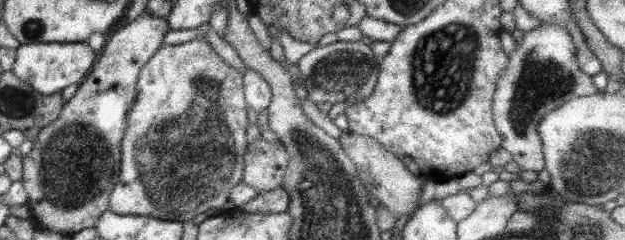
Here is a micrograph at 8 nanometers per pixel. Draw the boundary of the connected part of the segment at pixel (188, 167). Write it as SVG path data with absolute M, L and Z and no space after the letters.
M194 38L188 42L176 45L161 44L154 55L140 68L136 85L134 103L128 110L126 127L121 141L120 176L108 196L109 211L115 215L145 216L159 221L170 221L183 224L191 221L197 215L205 213L210 208L221 208L228 202L230 189L241 181L244 167L243 155L246 153L246 126L249 123L246 117L246 102L242 87L242 74L229 66L212 49L209 43L202 38Z

